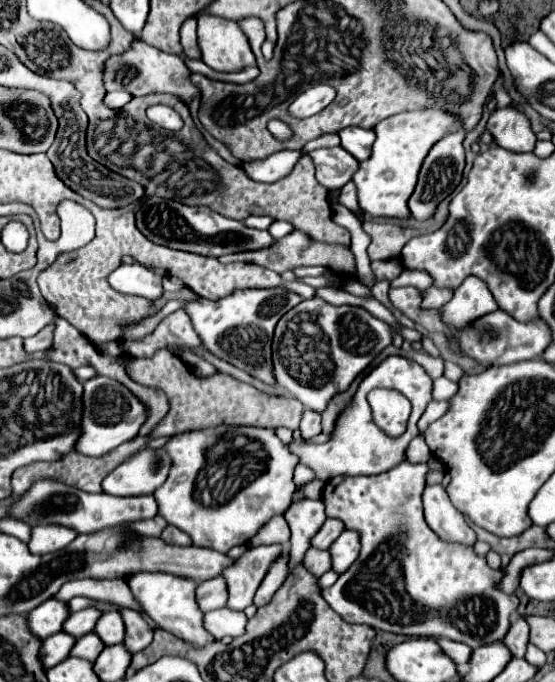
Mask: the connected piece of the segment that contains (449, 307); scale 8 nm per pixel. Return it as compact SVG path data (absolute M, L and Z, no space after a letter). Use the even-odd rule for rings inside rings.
M467 277L455 291L455 297L441 307L441 315L451 327L467 327L469 319L477 319L495 309L497 303L489 287L485 287L485 283L481 283L477 277Z

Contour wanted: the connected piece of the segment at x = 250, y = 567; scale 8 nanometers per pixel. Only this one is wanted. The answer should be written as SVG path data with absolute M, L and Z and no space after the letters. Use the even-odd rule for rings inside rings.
M283 543L275 545L261 545L261 547L249 547L235 565L227 567L223 571L223 577L229 587L229 601L227 607L235 611L243 611L253 603L253 595L257 591L257 585L261 585L261 579L265 579L265 571L285 553Z

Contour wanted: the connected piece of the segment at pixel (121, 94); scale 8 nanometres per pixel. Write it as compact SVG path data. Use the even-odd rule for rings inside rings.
M117 91L117 93L107 93L105 95L105 99L103 99L103 103L109 107L109 109L115 109L115 111L119 111L125 103L129 103L133 97L129 95L129 93L125 93L125 91Z

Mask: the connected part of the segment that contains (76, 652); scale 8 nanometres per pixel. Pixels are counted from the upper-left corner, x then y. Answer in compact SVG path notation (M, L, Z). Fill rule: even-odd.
M89 633L85 637L79 637L77 643L73 645L69 657L79 657L79 659L87 659L87 661L95 661L103 649L103 641L95 635L95 633Z

